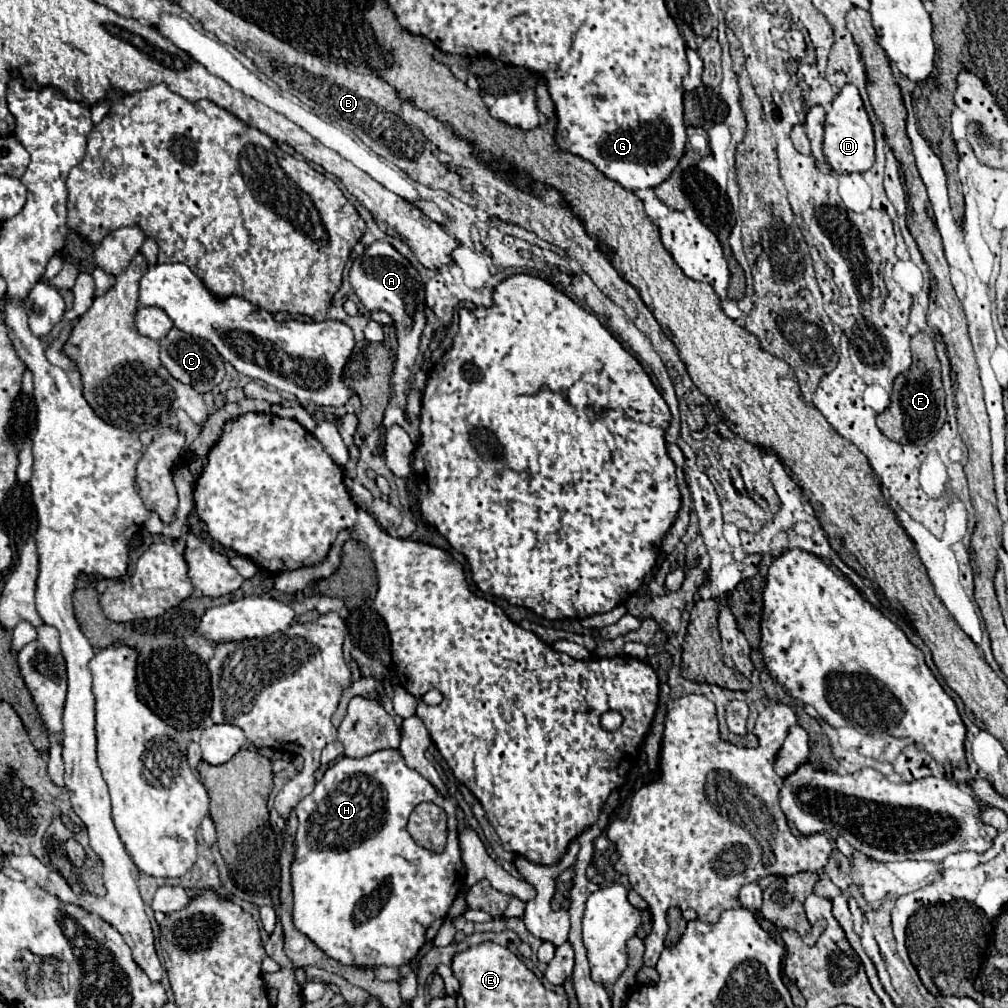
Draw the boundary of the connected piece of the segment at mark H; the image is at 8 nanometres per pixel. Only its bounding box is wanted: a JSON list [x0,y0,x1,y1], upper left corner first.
[291,749,465,969]

